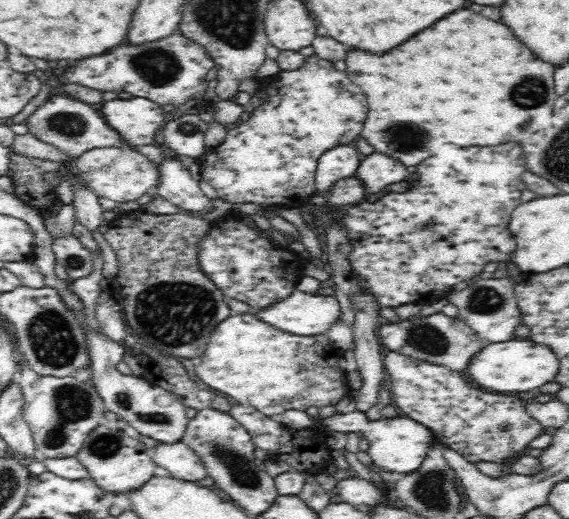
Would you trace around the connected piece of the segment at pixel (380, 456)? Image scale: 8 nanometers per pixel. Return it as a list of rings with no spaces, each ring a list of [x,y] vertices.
[[[353,411],[347,414],[336,412],[328,418],[322,418],[320,423],[332,432],[359,433],[364,440],[364,447],[369,452],[373,463],[379,470],[392,472],[397,476],[416,472],[424,462],[426,448],[430,444],[430,431],[416,423],[413,419],[396,418],[394,420],[369,420],[362,412]]]

